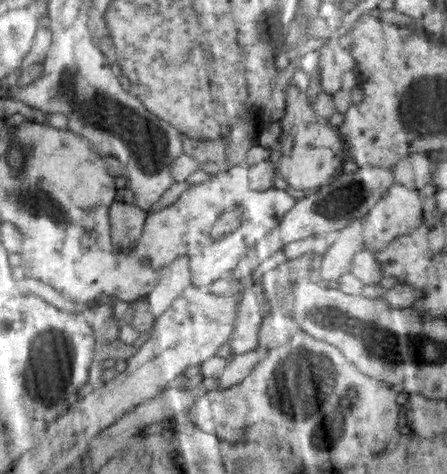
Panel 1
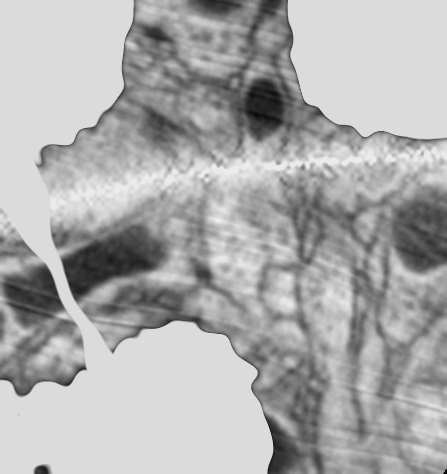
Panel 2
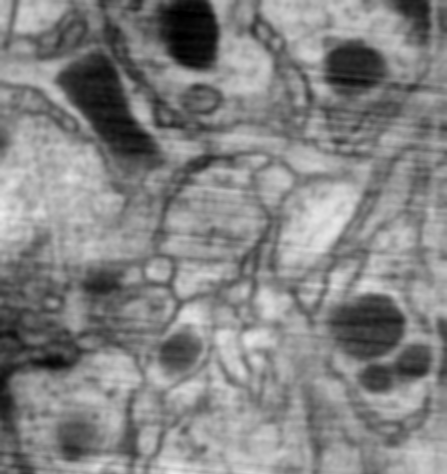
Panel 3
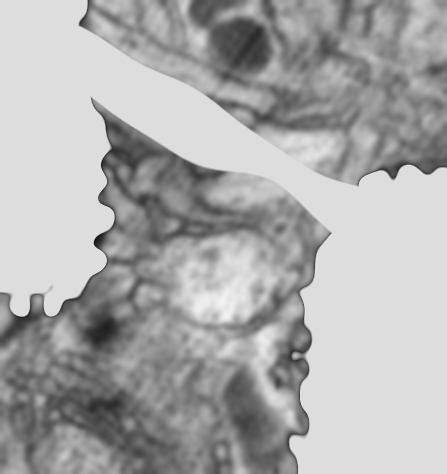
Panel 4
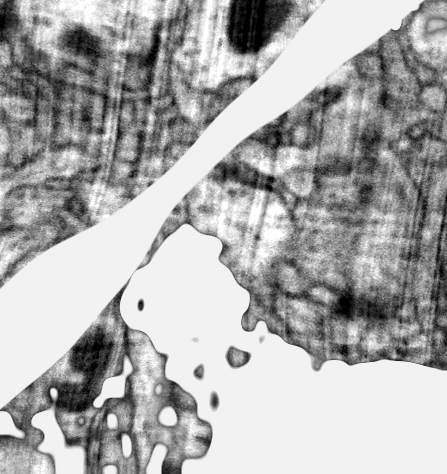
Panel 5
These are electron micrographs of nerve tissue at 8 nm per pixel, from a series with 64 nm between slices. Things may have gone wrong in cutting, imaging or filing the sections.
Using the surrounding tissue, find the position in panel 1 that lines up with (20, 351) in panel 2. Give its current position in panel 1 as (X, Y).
(24, 109)

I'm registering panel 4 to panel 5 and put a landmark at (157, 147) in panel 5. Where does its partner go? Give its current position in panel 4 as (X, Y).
(309, 261)

